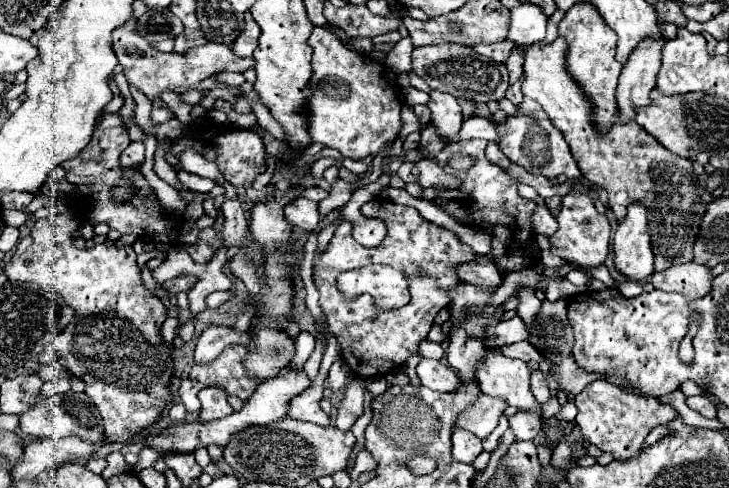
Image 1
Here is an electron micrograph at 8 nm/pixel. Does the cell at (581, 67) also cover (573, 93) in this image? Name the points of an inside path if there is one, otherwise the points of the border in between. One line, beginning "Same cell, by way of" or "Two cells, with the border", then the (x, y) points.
Two cells, with the border (560, 36), (566, 39), (566, 43), (568, 43), (567, 70), (582, 86), (586, 95), (590, 98), (591, 104), (594, 104), (593, 122), (596, 126)

